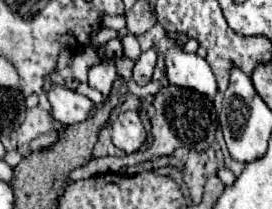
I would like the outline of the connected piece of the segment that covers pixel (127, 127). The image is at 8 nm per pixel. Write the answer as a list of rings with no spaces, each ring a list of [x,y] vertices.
[[[121,112],[111,126],[113,144],[121,150],[135,152],[145,142],[145,128],[137,112]]]

